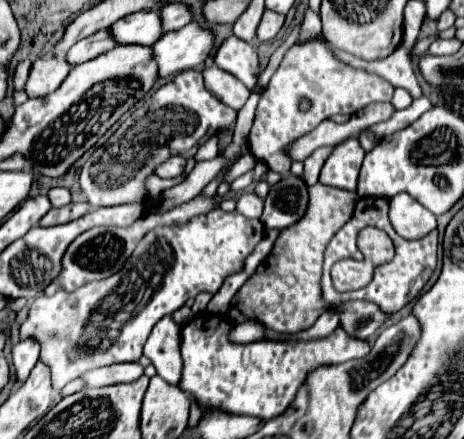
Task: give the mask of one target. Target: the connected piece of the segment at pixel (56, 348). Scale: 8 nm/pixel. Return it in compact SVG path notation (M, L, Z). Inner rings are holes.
M214 208L208 214L200 214L186 224L160 226L148 232L134 254L128 258L124 268L110 278L90 282L74 292L58 290L54 296L40 294L32 306L30 314L20 326L20 338L34 338L40 344L40 360L50 368L52 388L62 390L70 380L80 378L84 372L108 364L138 362L142 356L144 342L154 328L154 324L182 308L188 298L196 298L200 292L216 294L228 274L242 268L244 258L254 250L254 246L264 238L264 224L260 220L248 220L240 212L224 212Z

